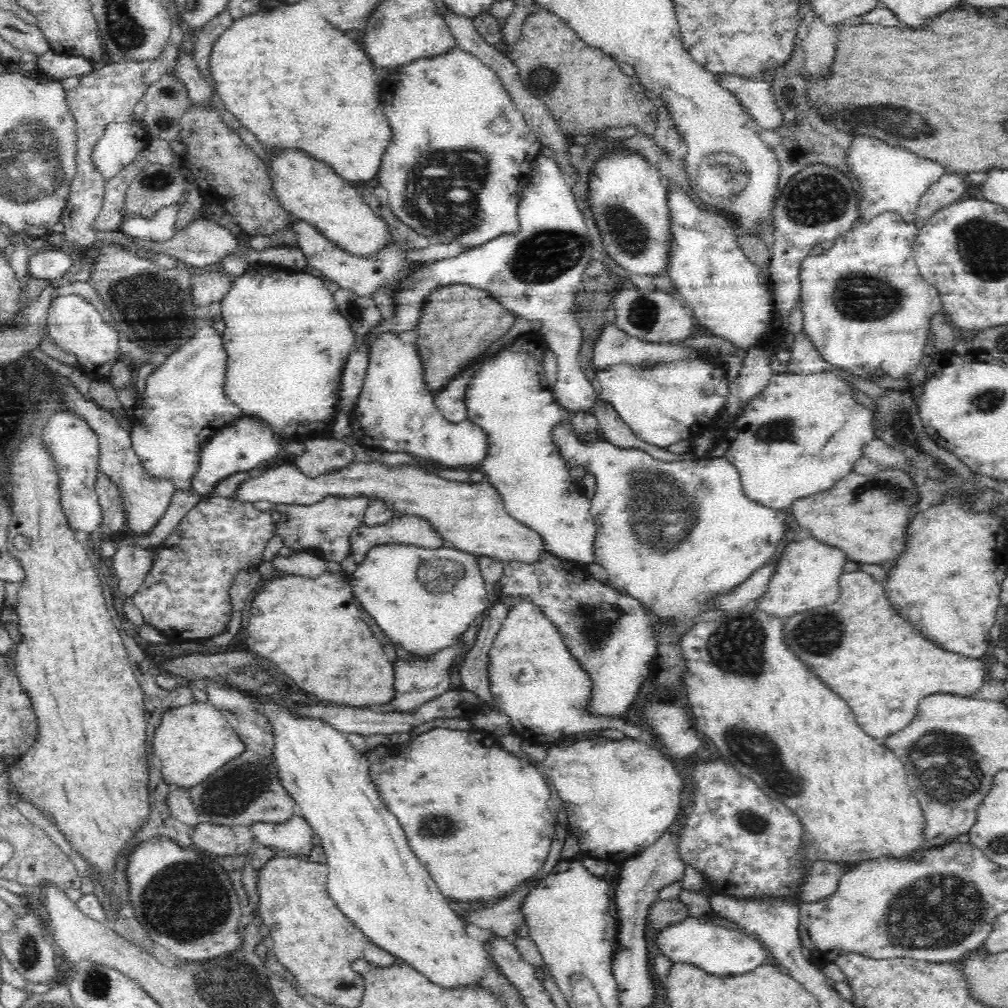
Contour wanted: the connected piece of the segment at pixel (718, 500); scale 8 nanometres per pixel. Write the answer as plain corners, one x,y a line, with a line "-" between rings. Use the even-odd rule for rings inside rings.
571,423
556,427
554,438
569,468
584,466
588,473
596,476
597,487
591,498
591,516
597,526
595,562
604,567
607,583
617,591
633,596
648,606
647,610
667,622
659,632
661,639
649,675
656,688
665,688
680,697
680,678
684,674
684,661
678,647
680,634
696,624
697,617
708,610
708,600
712,596
730,592
778,554
786,541
786,511
768,508
748,498
743,491
739,470
723,456
702,456
674,462
658,460
644,451
618,448
604,438
590,445
578,438

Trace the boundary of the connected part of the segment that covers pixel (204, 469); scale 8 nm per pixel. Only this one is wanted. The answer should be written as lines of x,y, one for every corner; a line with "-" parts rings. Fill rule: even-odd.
244,415
240,418
232,420
226,424
224,428
214,432
212,436
208,436
202,444
200,444
200,452
198,452
198,468
196,474
192,476
192,488
204,497
204,494
212,492
212,488
232,476
237,472
249,472
256,468
260,462
272,460
280,451
285,452
282,446
294,441
290,438
281,436
276,432
265,420
258,417

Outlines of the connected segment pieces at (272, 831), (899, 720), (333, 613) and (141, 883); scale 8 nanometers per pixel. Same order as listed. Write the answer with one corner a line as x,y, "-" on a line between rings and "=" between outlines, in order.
292,816
284,823
256,823
251,827
257,846
277,846
283,853
309,855
314,829
302,816
=
861,570
842,573
839,583
841,593
836,602
787,619
786,630
790,626
790,638
786,638
786,644
818,674
820,680
848,702
856,714
857,723
880,745
885,745
891,734
903,731
914,720
923,698
938,693
974,696
990,677
988,666
996,661
992,650
988,650
984,658
975,659
932,644
908,620
904,620
900,612
896,612
882,582
876,582
872,575
=
326,568
320,576
300,576
280,571
261,581
250,600
250,620
242,646
256,653
265,663
277,664
302,690
324,704
366,706
386,704
394,696
394,665
388,661
384,646
362,619
354,603
348,576
=
167,836
158,840
150,838
129,850
124,873
129,887
130,904
138,922
154,942
167,948
170,954
181,961
200,962
208,958
226,956
242,944
242,935
238,932
242,906
240,898
230,875
210,854
184,848

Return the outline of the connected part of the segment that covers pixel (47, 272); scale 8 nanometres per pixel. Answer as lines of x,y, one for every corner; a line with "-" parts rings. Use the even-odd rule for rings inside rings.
65,247
40,250
29,258
29,276
38,279
60,280
76,262
81,260
79,252

